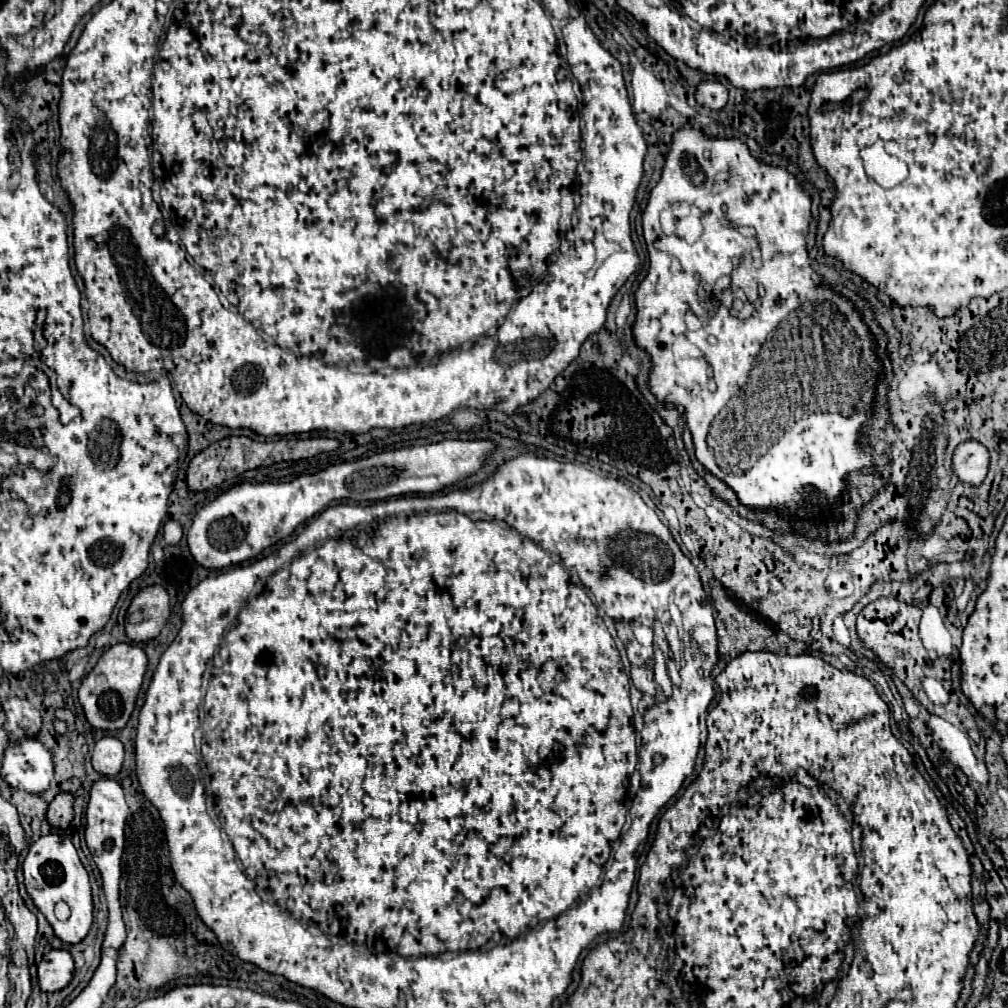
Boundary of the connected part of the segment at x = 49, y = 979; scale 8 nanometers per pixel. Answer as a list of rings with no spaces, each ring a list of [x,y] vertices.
[[[52,949],[38,965],[38,983],[46,993],[64,989],[72,981],[74,959],[66,949]]]

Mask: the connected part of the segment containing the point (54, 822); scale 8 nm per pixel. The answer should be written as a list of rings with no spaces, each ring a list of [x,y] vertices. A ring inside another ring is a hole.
[[[60,793],[54,797],[54,801],[48,807],[48,823],[54,829],[64,831],[72,821],[72,803],[74,797],[70,793]]]

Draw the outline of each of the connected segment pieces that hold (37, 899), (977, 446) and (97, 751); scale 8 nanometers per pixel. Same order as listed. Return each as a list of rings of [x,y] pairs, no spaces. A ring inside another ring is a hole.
[[[50,833],[46,837],[40,837],[36,843],[32,843],[26,861],[24,861],[24,885],[36,907],[44,913],[56,935],[64,943],[80,943],[90,925],[92,925],[92,893],[90,893],[90,881],[88,873],[76,853],[76,847],[72,841],[62,835],[62,833]],[[58,901],[66,901],[70,907],[70,919],[68,921],[58,921],[54,915],[54,905]]]
[[[966,439],[954,449],[952,471],[956,479],[962,481],[964,485],[972,487],[980,485],[986,479],[988,465],[990,465],[990,451],[974,439]]]
[[[102,737],[92,751],[92,767],[106,777],[114,777],[124,761],[124,747],[116,737]]]

